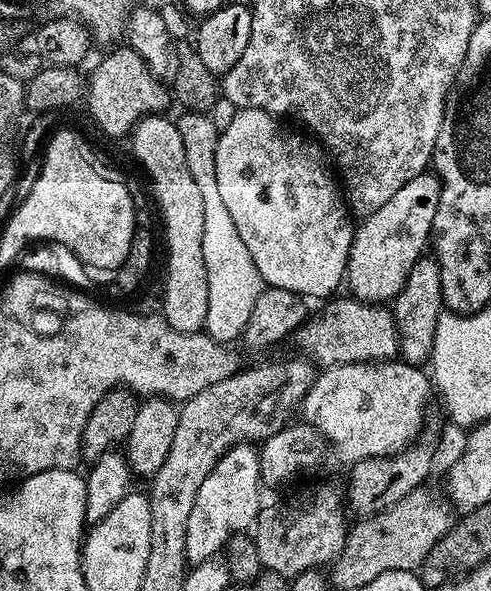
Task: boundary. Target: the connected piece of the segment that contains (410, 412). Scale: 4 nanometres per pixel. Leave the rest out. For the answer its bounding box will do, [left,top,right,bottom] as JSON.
[302,359,430,463]

